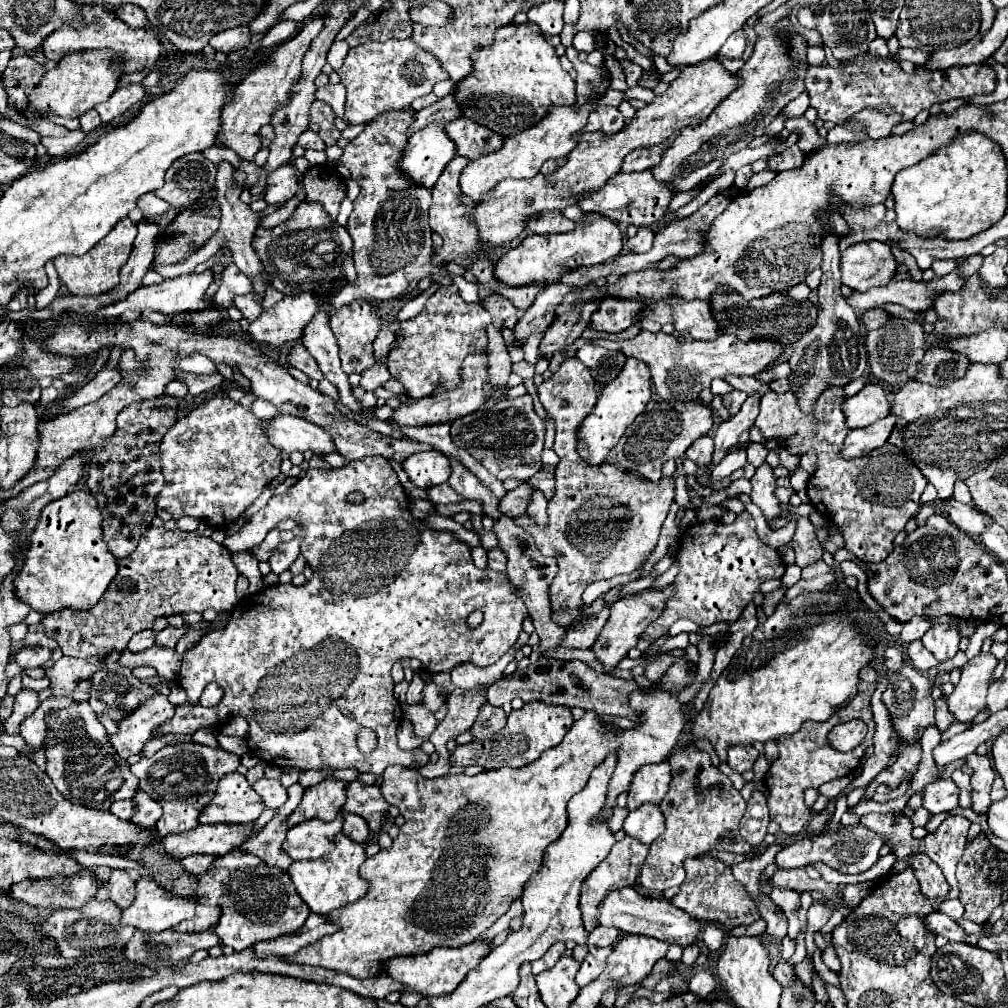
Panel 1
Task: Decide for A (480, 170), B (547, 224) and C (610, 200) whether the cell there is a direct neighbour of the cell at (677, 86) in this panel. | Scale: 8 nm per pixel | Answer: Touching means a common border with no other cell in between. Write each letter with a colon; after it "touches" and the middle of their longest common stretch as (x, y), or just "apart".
A: touches (501, 181)
B: touches (542, 212)
C: touches (597, 189)

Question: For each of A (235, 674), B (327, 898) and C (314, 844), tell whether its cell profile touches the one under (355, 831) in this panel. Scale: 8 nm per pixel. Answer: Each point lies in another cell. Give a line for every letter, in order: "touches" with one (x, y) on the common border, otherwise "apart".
A: apart
B: touches (352, 838)
C: touches (342, 822)

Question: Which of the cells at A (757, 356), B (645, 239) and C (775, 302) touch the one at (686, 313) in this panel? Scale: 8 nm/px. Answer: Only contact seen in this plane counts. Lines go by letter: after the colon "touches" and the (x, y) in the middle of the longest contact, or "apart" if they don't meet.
A: touches (703, 339)
B: apart
C: touches (714, 317)

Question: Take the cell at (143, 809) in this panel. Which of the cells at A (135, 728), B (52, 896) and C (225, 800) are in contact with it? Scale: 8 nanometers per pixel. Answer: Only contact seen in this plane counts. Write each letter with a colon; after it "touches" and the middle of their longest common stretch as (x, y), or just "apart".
A: apart
B: apart
C: apart

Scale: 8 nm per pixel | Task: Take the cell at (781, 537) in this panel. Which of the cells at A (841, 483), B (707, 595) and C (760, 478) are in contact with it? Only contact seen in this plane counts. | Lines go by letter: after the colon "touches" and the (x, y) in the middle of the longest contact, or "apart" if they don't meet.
A: apart
B: touches (757, 534)
C: touches (762, 514)

